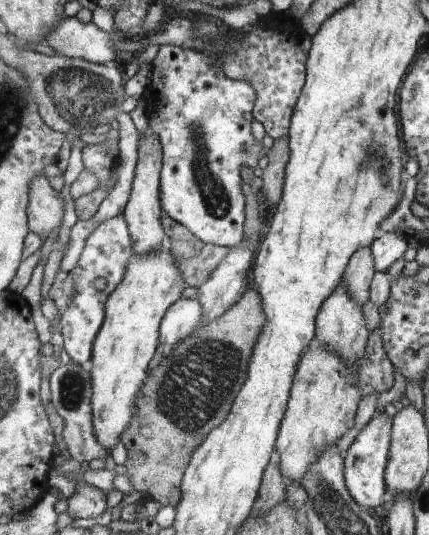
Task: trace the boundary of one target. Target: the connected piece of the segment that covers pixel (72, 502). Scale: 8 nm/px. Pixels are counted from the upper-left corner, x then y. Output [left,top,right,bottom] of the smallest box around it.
[68,479,109,519]

